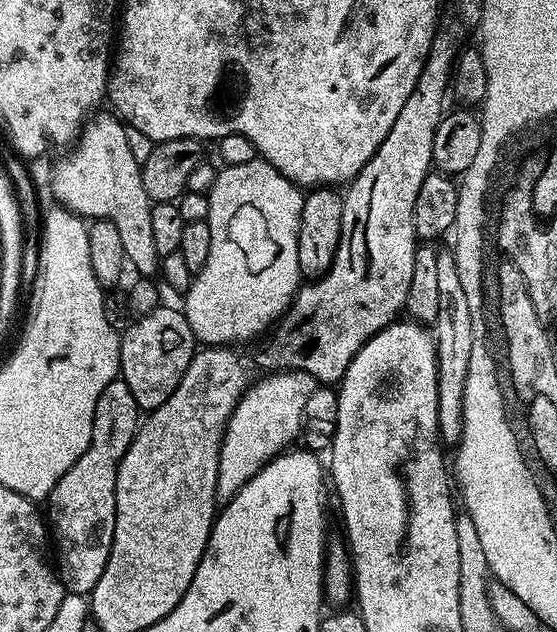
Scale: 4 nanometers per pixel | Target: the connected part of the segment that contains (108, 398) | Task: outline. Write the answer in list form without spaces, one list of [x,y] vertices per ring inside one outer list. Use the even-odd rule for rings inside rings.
[[[123,379],[106,383],[102,395],[98,395],[98,404],[94,406],[94,423],[86,451],[78,463],[58,479],[46,498],[46,521],[54,542],[54,561],[60,582],[69,594],[91,594],[98,579],[102,579],[102,571],[106,571],[106,559],[110,559],[114,543],[116,472],[141,420],[142,410]]]

